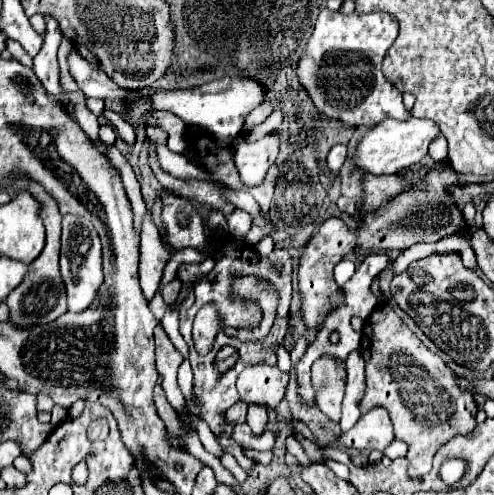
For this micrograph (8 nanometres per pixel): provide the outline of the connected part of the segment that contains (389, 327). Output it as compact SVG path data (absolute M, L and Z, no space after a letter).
M380 304L366 318L360 354L366 362L366 390L360 400L360 412L366 414L378 406L386 408L396 438L408 444L408 476L418 478L428 474L440 446L458 434L474 430L478 408L472 394L458 386L454 372L418 340L390 304Z

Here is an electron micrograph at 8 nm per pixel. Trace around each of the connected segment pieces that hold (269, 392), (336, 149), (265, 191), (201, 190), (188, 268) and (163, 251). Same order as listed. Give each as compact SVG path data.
M258 364L244 368L238 378L238 394L242 402L248 406L258 404L264 408L276 408L284 398L286 384L260 384L260 380L282 380L288 384L288 374L284 374L278 366Z
M334 144L330 148L330 152L328 152L326 162L328 162L328 168L332 172L338 172L342 168L342 164L346 162L346 146L344 144Z
M272 166L270 172L266 174L264 182L258 188L248 188L252 192L252 196L256 198L256 202L260 204L260 208L268 208L272 194L274 194L274 186L276 186L276 176L278 176L278 168Z
M150 144L150 148L148 148L148 164L150 164L154 176L158 178L158 182L166 190L174 192L176 196L186 198L186 200L196 202L196 204L214 206L214 208L218 208L224 214L230 214L230 212L236 210L230 202L226 202L226 198L222 196L222 188L218 184L212 184L212 182L208 184L208 182L202 182L202 180L180 180L180 178L170 176L168 172L164 172L160 168L160 164L158 164L156 146L154 144Z
M206 258L204 262L200 264L182 264L178 268L178 278L186 284L186 282L194 282L196 278L200 278L202 274L208 274L210 270L214 268L214 260L212 258Z
M148 210L142 220L142 242L140 242L140 286L148 302L154 298L160 286L168 260L170 250L162 244L158 226L152 220L152 212Z

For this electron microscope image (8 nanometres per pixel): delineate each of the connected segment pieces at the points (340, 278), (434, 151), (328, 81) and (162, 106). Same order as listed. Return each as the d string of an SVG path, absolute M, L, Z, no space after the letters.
M342 260L342 262L334 268L334 278L336 278L336 282L338 282L340 286L346 284L346 282L350 280L350 276L354 274L354 270L356 270L354 262L350 262L350 260Z
M438 134L430 146L428 146L428 154L432 156L434 162L444 162L446 160L446 154L448 154L448 146L446 146L446 140L442 134Z
M324 8L318 14L314 32L298 60L296 76L306 88L320 114L350 126L378 124L380 120L408 120L412 114L402 104L402 94L384 78L382 58L398 36L398 22L392 14L342 14Z
M226 76L224 80L208 82L192 92L158 92L148 100L156 110L168 110L182 118L186 124L196 124L204 128L210 136L214 136L222 146L230 146L234 138L240 134L244 118L260 104L260 88L250 80L240 80L240 76Z

